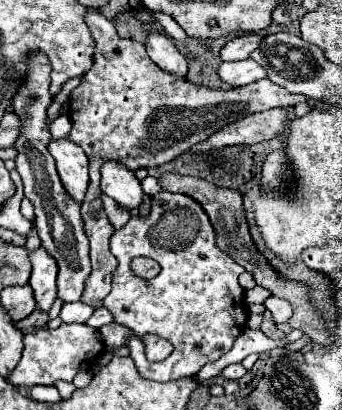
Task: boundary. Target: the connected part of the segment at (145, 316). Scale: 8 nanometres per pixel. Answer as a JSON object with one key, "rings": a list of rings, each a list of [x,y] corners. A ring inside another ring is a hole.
{"rings":[[[169,191],[151,197],[149,217],[129,219],[121,233],[111,237],[111,253],[119,265],[113,273],[111,293],[103,305],[115,315],[117,323],[133,331],[127,347],[141,377],[153,381],[193,377],[207,361],[217,361],[225,355],[245,329],[249,313],[243,303],[245,291],[237,283],[237,277],[245,269],[217,249],[207,213],[191,197]],[[137,255],[155,259],[161,265],[161,273],[151,281],[133,275],[129,263]],[[145,333],[157,333],[167,339],[175,347],[173,353],[165,361],[149,363],[141,341]]]}

